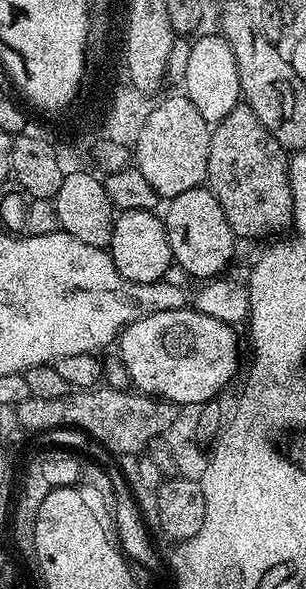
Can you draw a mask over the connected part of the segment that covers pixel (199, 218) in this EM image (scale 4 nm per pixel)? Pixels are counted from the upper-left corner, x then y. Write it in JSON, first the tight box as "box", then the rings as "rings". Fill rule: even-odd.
{"box":[163,187,235,279],"rings":[[[202,187],[168,198],[166,205],[169,206],[163,212],[163,220],[175,264],[183,267],[193,279],[220,278],[233,257],[235,238],[227,215],[223,215],[223,207],[219,207],[219,199],[215,199],[208,187]]]}

